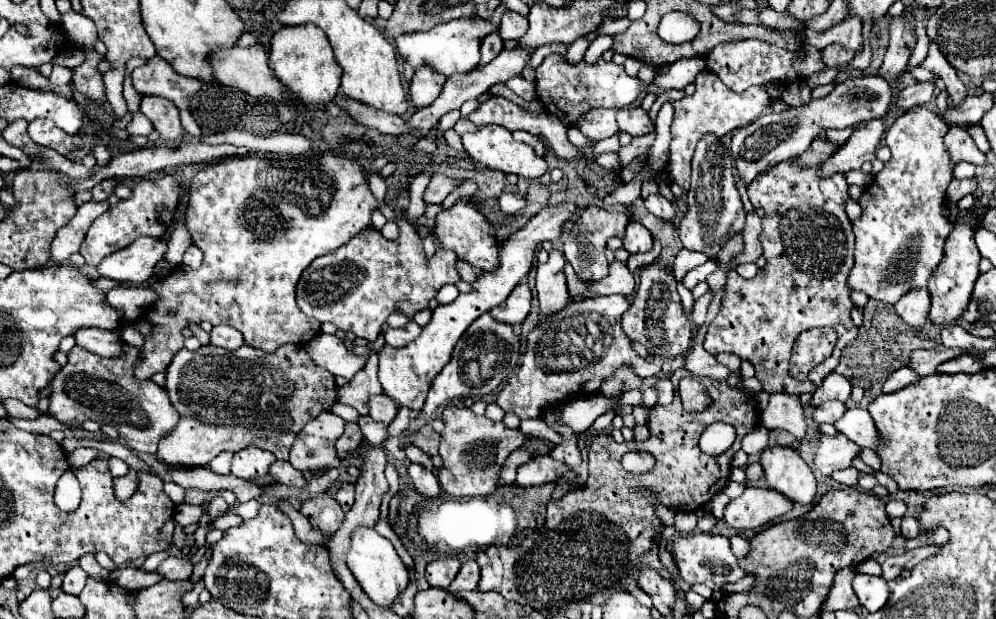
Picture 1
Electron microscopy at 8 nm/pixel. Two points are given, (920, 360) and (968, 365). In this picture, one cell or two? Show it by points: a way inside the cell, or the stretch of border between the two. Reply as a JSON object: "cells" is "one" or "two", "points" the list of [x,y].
{"cells":"two","points":[[935,372],[935,370],[940,366],[940,364],[946,361],[950,361],[951,359],[955,359],[956,357],[963,355],[964,353]]}

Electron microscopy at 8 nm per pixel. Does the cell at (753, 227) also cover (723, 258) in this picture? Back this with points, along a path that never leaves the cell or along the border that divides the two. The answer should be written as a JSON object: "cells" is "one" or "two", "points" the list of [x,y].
{"cells":"two","points":[[732,265],[732,261],[736,259],[736,257],[744,250],[742,232]]}

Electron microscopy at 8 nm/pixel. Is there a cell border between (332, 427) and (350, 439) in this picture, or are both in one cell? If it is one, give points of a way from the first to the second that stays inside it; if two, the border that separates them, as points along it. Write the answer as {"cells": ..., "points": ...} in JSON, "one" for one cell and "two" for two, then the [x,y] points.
{"cells":"two","points":[[342,459],[338,457],[335,444],[344,432],[345,422]]}

